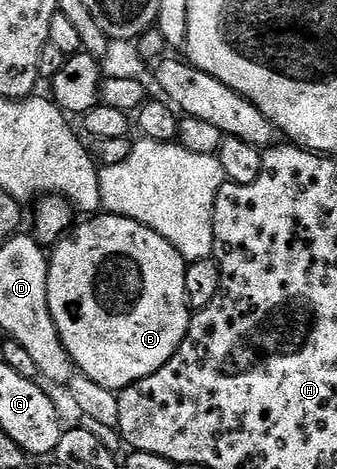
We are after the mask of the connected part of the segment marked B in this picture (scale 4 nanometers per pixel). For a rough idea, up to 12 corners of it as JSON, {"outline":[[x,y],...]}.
{"outline":[[103,212],[47,263],[76,371],[118,392],[185,340],[189,264]]}

